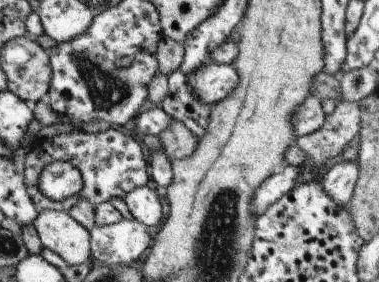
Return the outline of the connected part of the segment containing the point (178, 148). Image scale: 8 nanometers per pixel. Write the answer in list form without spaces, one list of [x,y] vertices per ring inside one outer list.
[[[172,119],[169,127],[159,135],[159,142],[170,160],[189,157],[198,145],[198,137],[179,120]]]

